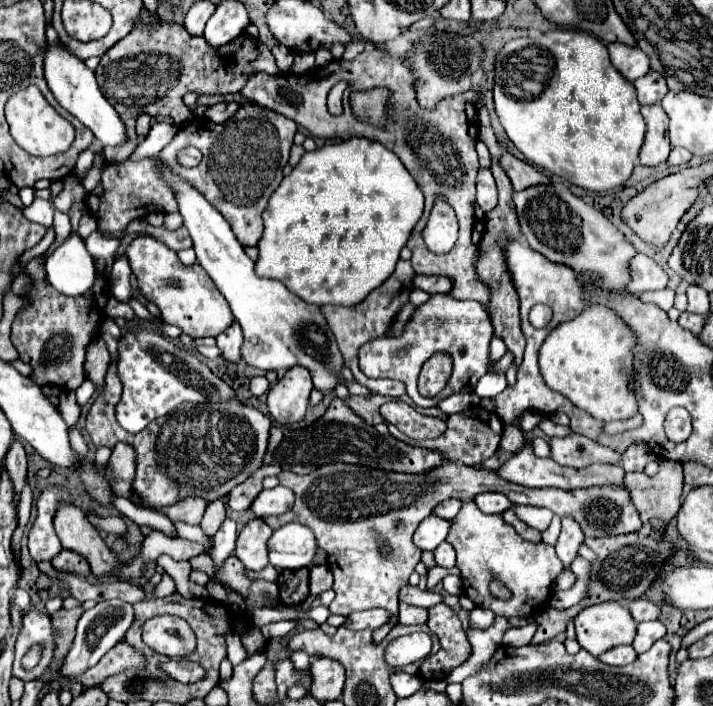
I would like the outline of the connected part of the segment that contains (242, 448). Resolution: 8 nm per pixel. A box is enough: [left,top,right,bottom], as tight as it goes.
[87,322,271,510]

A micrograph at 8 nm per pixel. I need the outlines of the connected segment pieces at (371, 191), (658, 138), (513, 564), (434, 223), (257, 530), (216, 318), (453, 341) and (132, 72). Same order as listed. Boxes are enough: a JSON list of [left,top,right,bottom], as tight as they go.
[[255,138,423,308],[641,104,671,166],[445,502,563,618],[423,196,459,254],[235,518,273,572],[129,236,235,338],[359,294,493,406],[95,10,279,126]]

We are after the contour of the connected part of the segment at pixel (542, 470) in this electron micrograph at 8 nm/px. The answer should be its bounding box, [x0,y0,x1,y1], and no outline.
[499,444,625,488]

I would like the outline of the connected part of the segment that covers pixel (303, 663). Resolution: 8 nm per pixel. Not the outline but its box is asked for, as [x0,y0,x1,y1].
[291,651,309,672]

